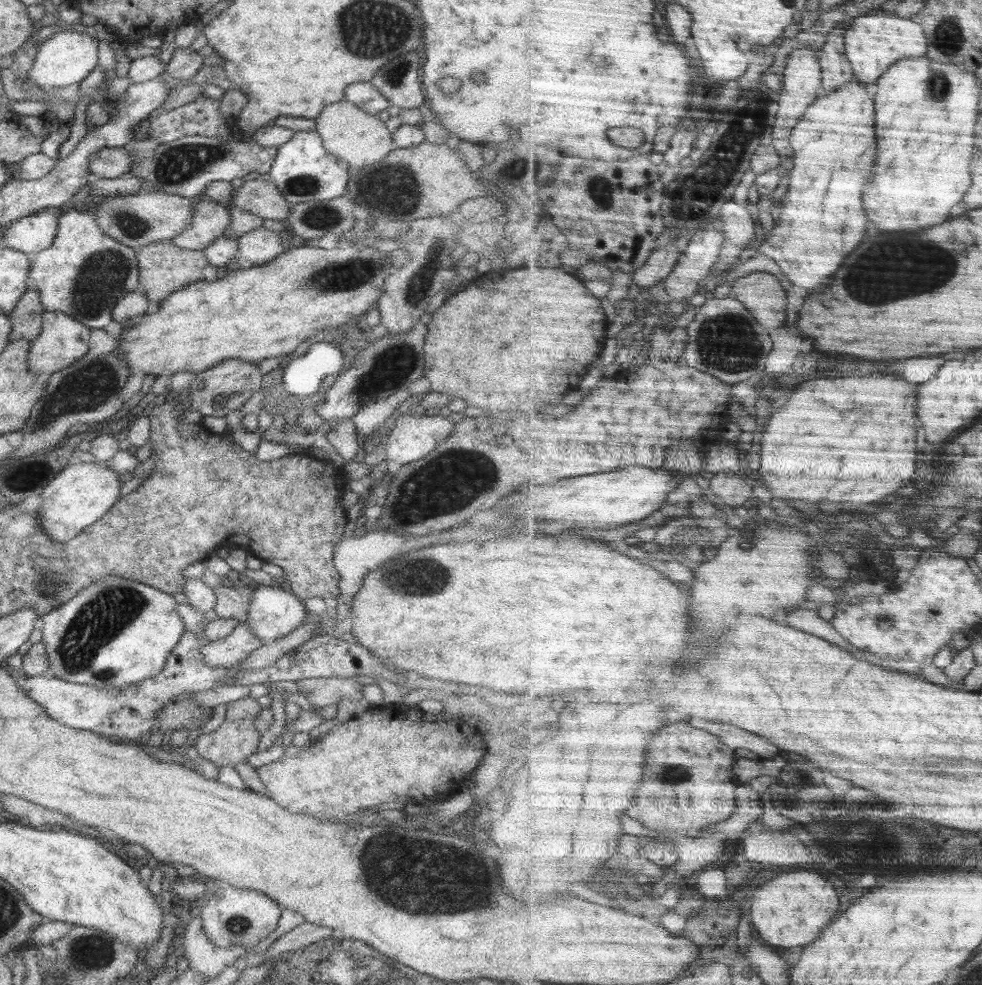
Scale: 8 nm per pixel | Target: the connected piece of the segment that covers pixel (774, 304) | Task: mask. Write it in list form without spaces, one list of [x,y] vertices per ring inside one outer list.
[[[752,272],[733,284],[732,296],[742,300],[760,324],[771,330],[784,326],[788,292],[777,276],[768,272]]]

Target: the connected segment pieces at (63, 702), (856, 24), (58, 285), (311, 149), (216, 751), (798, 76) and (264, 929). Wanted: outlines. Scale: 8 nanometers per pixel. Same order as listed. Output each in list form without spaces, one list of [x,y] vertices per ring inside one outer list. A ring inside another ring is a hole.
[[[185,630],[178,644],[174,646],[162,672],[152,679],[136,683],[124,691],[116,689],[97,690],[96,688],[77,683],[68,683],[46,675],[32,676],[24,680],[22,691],[31,700],[37,701],[46,713],[56,721],[72,728],[94,730],[101,736],[119,736],[122,743],[142,743],[154,731],[155,713],[166,710],[169,701],[184,693],[197,693],[217,688],[229,680],[232,669],[212,667],[204,663],[200,646],[204,642],[196,639],[194,633]]]
[[[880,11],[858,16],[847,29],[847,54],[855,67],[856,78],[864,84],[878,82],[892,66],[906,58],[927,56],[930,44],[927,31],[919,22],[896,12]]]
[[[86,210],[59,212],[52,245],[29,257],[29,282],[40,294],[44,311],[62,312],[82,326],[113,329],[112,310],[125,294],[143,294],[138,283],[136,251],[104,235]]]
[[[316,130],[294,131],[288,142],[277,148],[269,170],[270,182],[276,185],[280,195],[290,207],[300,202],[331,200],[346,196],[348,192],[349,168],[347,162],[336,158],[324,148]]]
[[[247,696],[236,702],[228,703],[227,708],[222,726],[215,731],[198,736],[196,740],[199,756],[204,760],[213,761],[219,768],[246,763],[248,756],[258,752],[260,741],[260,733],[256,730],[255,719],[262,708],[257,700]]]
[[[806,46],[788,56],[786,68],[784,68],[784,80],[778,101],[778,112],[776,113],[776,122],[774,122],[774,132],[772,132],[773,146],[778,148],[781,156],[790,158],[794,156],[794,148],[790,144],[790,136],[794,134],[794,128],[803,120],[804,114],[808,112],[810,106],[818,101],[824,86],[824,66],[820,60],[820,51],[818,48]]]
[[[228,885],[216,890],[212,898],[204,898],[206,903],[201,909],[202,928],[208,940],[220,948],[244,945],[249,951],[278,926],[281,906],[260,891]]]

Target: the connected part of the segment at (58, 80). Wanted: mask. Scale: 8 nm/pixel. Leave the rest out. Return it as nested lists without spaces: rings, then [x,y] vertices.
[[[75,27],[50,35],[36,51],[34,63],[28,69],[28,80],[38,86],[60,88],[60,86],[76,85],[98,65],[98,40],[88,33],[79,33]]]

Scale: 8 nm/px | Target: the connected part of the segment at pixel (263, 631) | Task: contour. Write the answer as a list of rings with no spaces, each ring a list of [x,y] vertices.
[[[260,585],[252,592],[248,618],[245,621],[250,625],[250,632],[268,642],[282,638],[298,628],[303,622],[310,619],[304,601],[290,592],[287,587]]]

